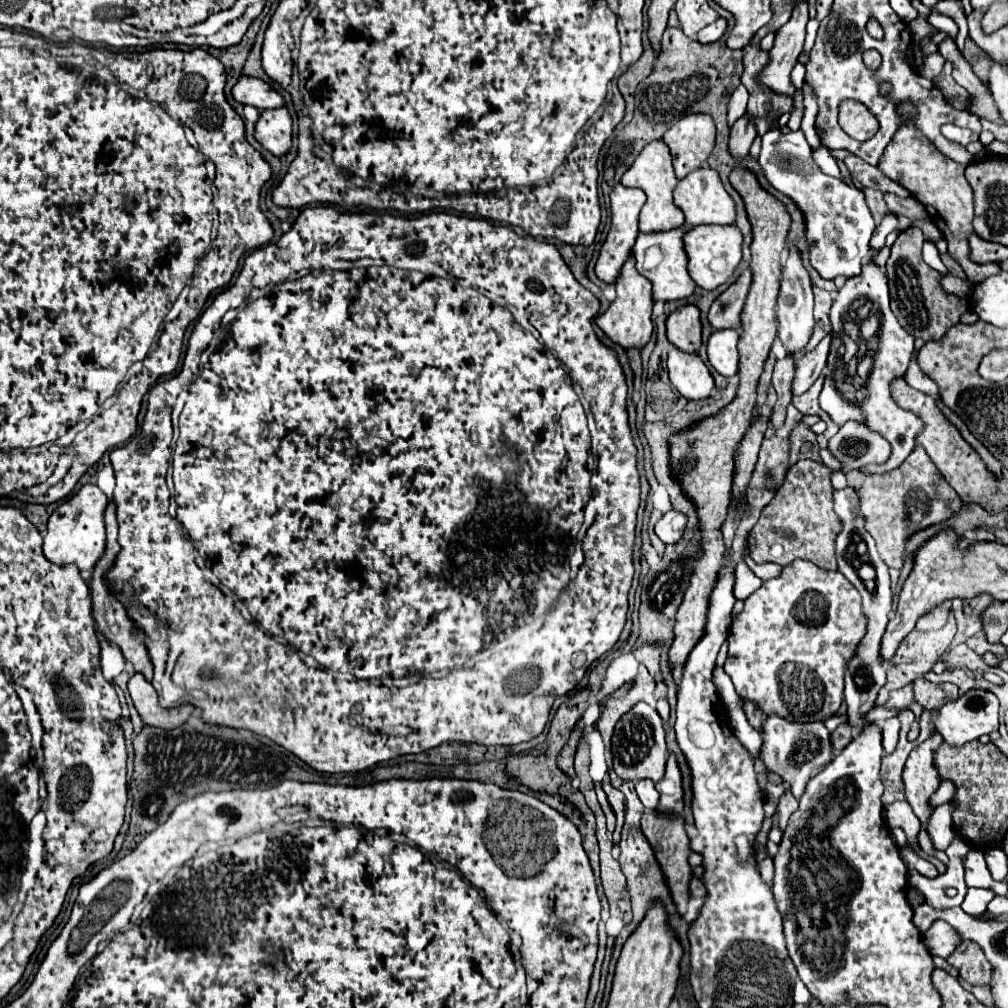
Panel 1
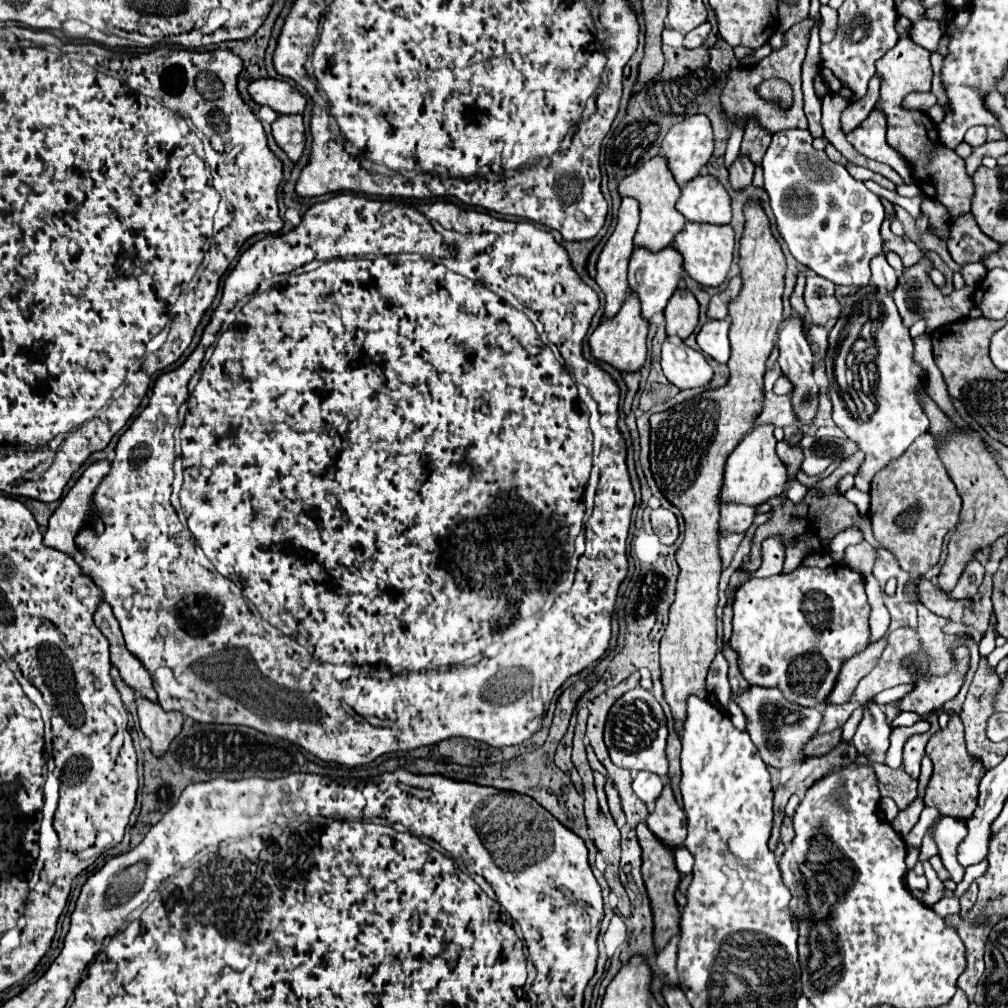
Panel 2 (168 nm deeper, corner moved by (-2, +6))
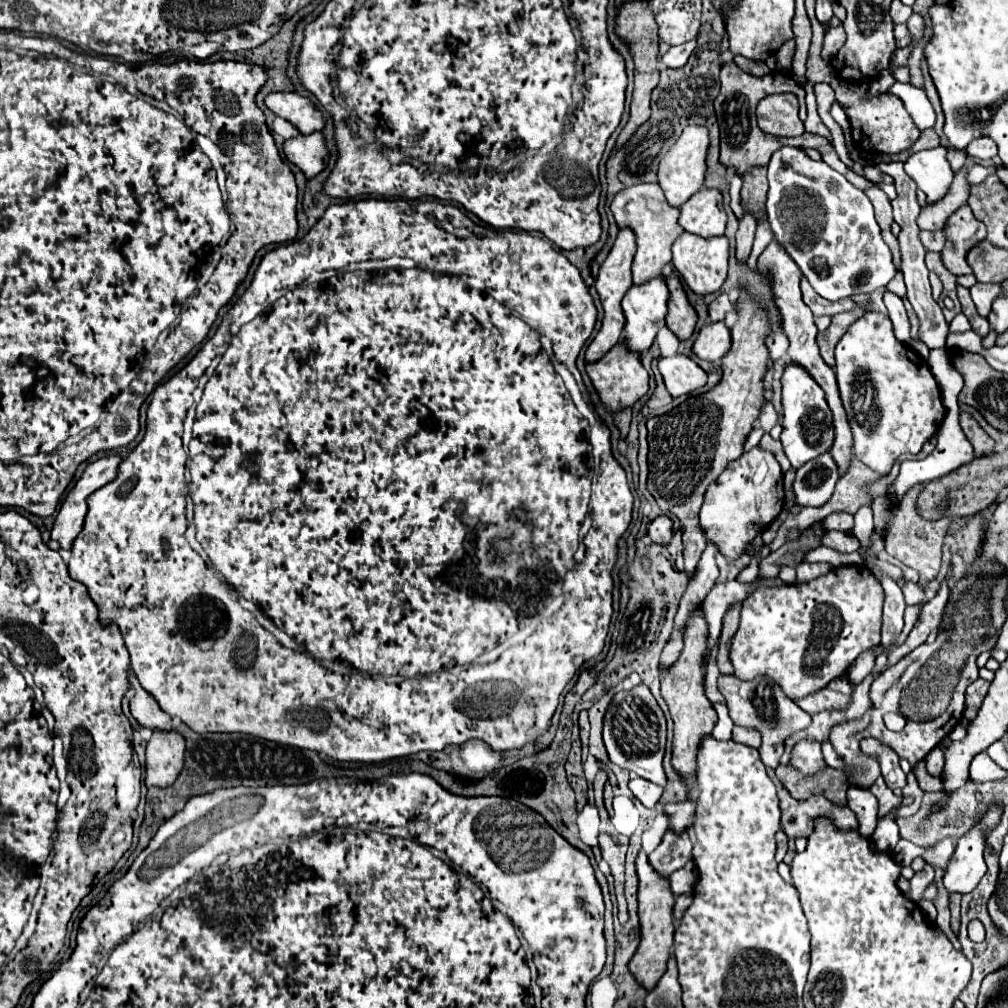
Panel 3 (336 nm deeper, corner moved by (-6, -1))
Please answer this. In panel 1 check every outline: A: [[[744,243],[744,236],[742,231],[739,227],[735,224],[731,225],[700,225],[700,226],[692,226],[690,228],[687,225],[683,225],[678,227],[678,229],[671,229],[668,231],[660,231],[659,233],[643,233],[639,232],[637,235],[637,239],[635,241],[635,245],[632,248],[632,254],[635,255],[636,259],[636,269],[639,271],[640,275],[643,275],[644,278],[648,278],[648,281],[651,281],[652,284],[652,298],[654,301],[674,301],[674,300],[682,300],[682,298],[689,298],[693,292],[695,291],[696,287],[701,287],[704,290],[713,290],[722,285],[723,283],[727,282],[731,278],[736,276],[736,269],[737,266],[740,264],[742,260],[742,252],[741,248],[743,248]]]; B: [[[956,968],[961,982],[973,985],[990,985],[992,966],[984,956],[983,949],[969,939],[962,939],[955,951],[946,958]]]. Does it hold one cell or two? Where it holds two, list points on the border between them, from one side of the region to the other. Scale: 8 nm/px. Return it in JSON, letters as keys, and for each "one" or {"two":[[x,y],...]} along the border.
{"A":{"two":[[689,228],[683,234],[682,242],[687,256],[687,271],[696,286]]},"B":"one"}

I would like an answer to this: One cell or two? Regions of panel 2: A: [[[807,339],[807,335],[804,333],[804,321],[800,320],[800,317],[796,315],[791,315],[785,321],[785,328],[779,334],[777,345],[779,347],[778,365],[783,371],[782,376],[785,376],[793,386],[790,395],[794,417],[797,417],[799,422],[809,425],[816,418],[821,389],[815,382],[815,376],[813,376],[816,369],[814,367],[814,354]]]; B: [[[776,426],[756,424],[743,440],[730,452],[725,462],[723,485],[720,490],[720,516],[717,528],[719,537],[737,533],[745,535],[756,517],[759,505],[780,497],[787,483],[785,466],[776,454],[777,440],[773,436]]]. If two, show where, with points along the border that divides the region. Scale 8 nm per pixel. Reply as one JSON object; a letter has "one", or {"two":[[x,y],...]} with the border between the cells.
{"A":"one","B":{"two":[[720,507],[724,503],[729,502],[755,505],[757,507]]}}

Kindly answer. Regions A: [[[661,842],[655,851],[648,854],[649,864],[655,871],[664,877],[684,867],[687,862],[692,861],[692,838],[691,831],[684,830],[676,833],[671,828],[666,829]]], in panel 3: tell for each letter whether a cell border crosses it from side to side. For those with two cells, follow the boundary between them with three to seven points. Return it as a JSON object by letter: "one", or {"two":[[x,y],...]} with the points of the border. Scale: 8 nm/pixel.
{"A":"one"}

